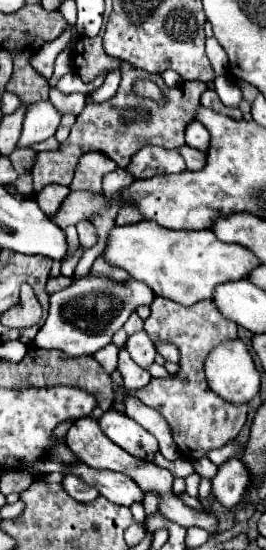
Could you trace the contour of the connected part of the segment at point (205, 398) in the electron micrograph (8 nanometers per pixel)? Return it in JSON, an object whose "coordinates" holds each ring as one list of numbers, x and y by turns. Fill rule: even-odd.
{"coordinates":[[154,297,150,305,150,317,144,321,144,331,150,335,154,343,166,341,174,343,180,349,180,371,172,379,150,379,150,383,138,391,128,391,124,387,122,376,118,370,112,373,112,386,114,389,114,408,125,413,124,395,134,395,138,397,144,405,156,409,170,425,174,443,178,445,178,451,182,453,184,459,196,461,206,457,210,449,218,449,234,439,244,421,246,421,246,407,236,407,228,405,222,397,218,397,206,381,204,375,204,361,212,349,216,349,224,341,236,339,236,323,224,319,212,299,198,301,196,305,184,307,176,301,168,301,166,297]]}

